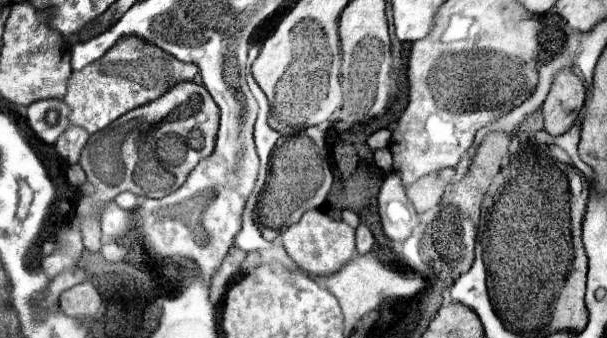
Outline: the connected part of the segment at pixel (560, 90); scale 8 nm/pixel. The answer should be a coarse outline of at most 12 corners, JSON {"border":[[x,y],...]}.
{"border":[[563,68],[543,102],[545,130],[563,134],[577,120],[585,86]]}

